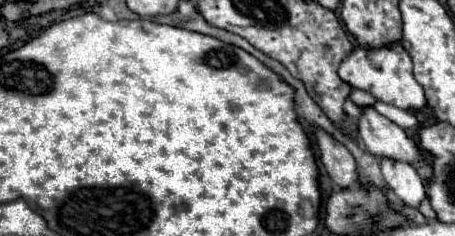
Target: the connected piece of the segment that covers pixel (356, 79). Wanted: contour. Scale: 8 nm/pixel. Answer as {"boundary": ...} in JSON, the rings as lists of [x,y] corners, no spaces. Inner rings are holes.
{"boundary":[[[401,41],[395,43],[387,43],[381,47],[361,47],[357,45],[339,65],[339,77],[349,83],[355,89],[367,91],[371,93],[377,101],[395,105],[399,109],[415,109],[415,117],[419,119],[421,125],[425,125],[429,121],[429,117],[421,111],[427,105],[427,99],[423,95],[423,87],[415,81],[413,77],[413,61],[409,57],[409,53],[405,51]]]}

